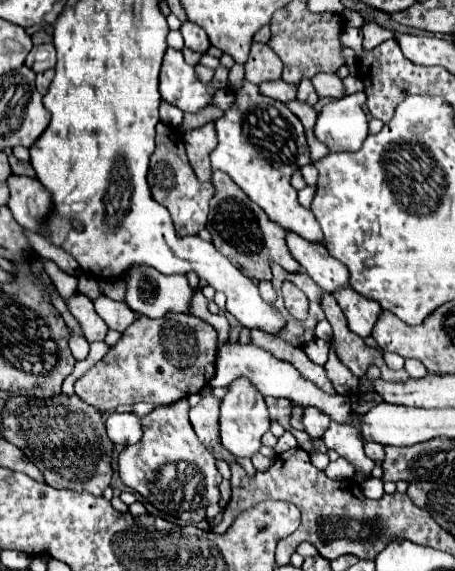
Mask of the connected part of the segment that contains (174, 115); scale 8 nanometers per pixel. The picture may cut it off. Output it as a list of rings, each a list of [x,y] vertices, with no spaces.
[[[163,101],[161,107],[159,107],[159,111],[161,111],[161,121],[163,121],[165,125],[169,125],[169,127],[179,127],[179,125],[181,125],[183,111],[177,109],[175,105],[169,105],[169,103]]]

